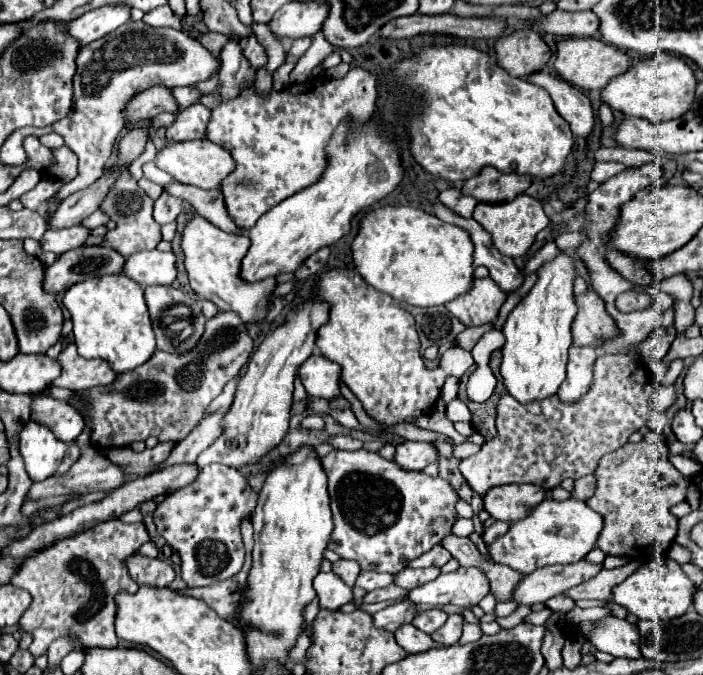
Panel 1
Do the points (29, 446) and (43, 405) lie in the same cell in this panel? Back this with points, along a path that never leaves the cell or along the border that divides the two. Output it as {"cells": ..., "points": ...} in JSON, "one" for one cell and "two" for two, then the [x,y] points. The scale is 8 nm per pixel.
{"cells":"two","points":[[31,419],[51,429],[54,436],[58,440],[64,441],[68,446]]}

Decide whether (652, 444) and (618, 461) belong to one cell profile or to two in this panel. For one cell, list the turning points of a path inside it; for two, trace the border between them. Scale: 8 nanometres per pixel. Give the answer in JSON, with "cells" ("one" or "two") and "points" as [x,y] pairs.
{"cells":"one","points":[[634,447]]}

